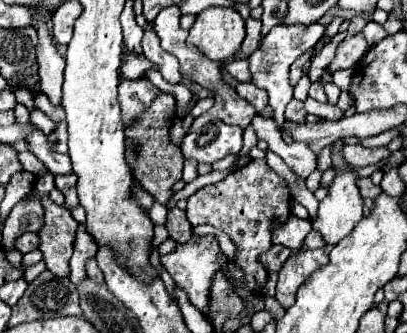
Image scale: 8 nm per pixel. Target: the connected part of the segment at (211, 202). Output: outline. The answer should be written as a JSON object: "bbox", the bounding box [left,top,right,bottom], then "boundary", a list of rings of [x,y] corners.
{"bbox":[187,160,289,298],"boundary":[[[251,160],[247,166],[231,172],[227,178],[223,178],[217,184],[203,186],[197,190],[187,202],[187,218],[193,228],[199,224],[208,224],[231,238],[231,242],[237,246],[235,258],[229,258],[231,264],[243,270],[245,274],[245,288],[255,296],[257,288],[257,298],[263,296],[263,288],[267,284],[267,270],[259,262],[259,256],[271,248],[271,220],[287,220],[289,216],[289,188],[283,178],[279,178],[267,162],[261,160]]]}

